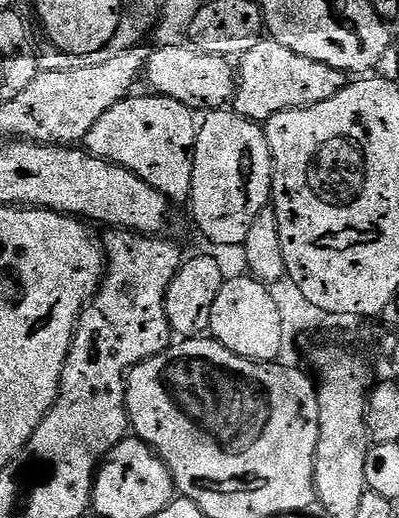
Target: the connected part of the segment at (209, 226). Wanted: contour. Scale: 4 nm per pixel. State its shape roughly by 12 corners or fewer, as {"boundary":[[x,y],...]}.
{"boundary":[[229,108],[197,131],[188,205],[244,247],[273,192],[264,129]]}

